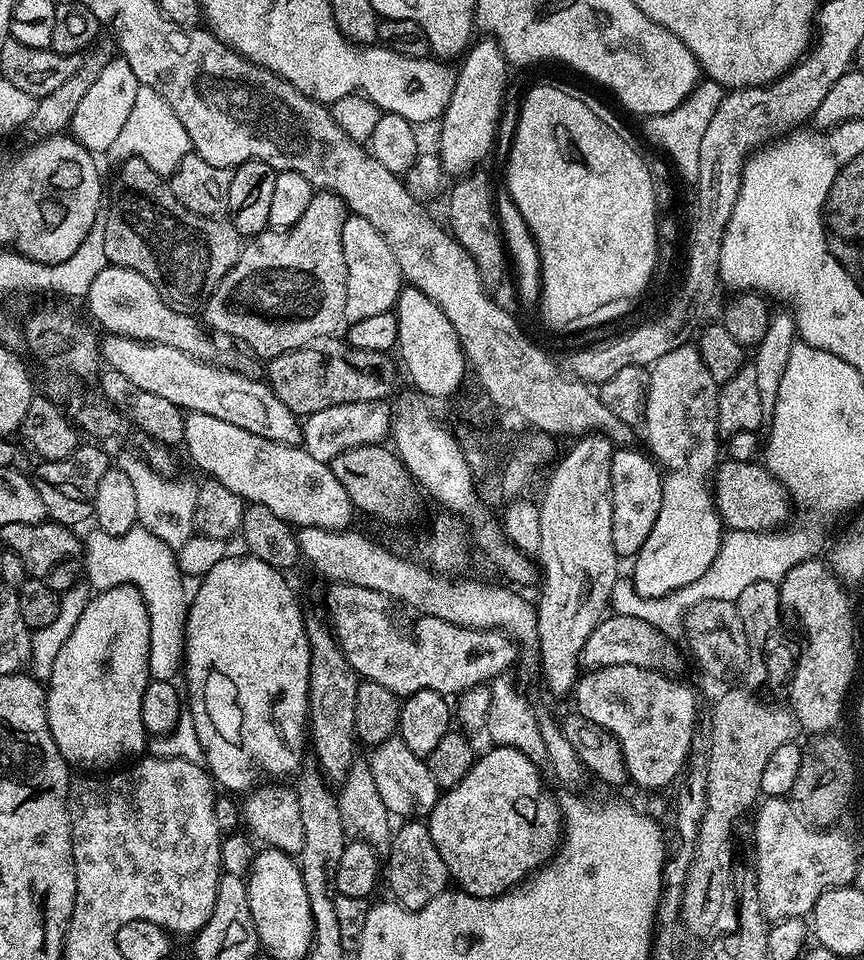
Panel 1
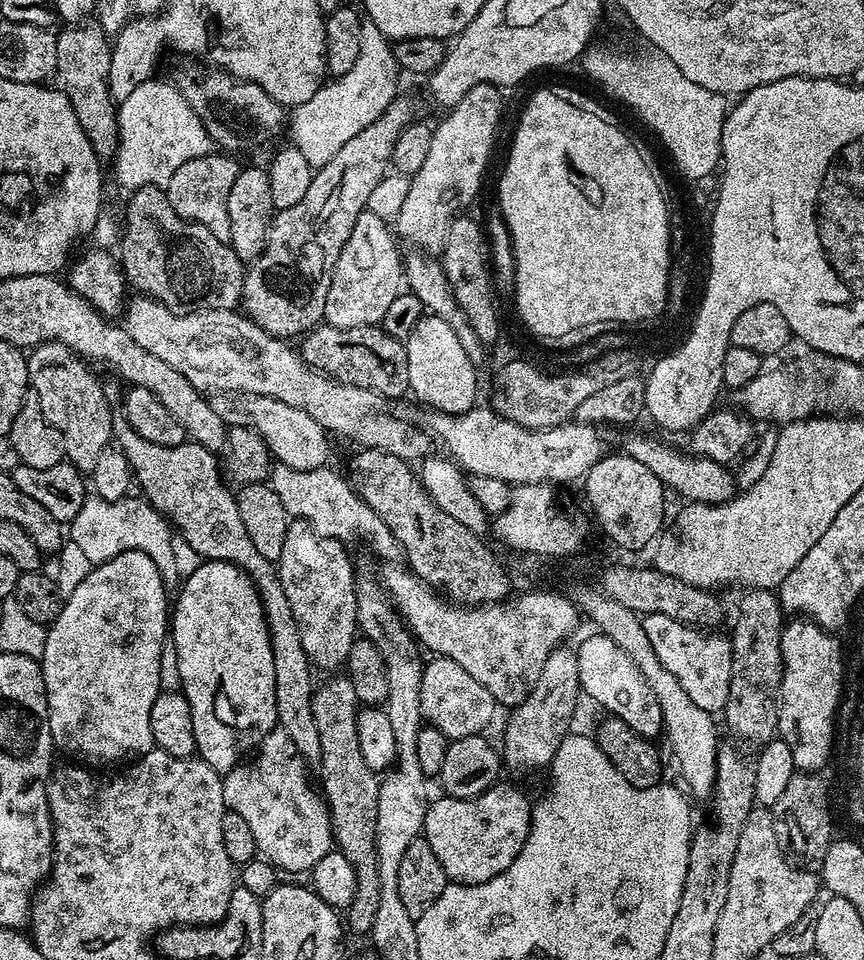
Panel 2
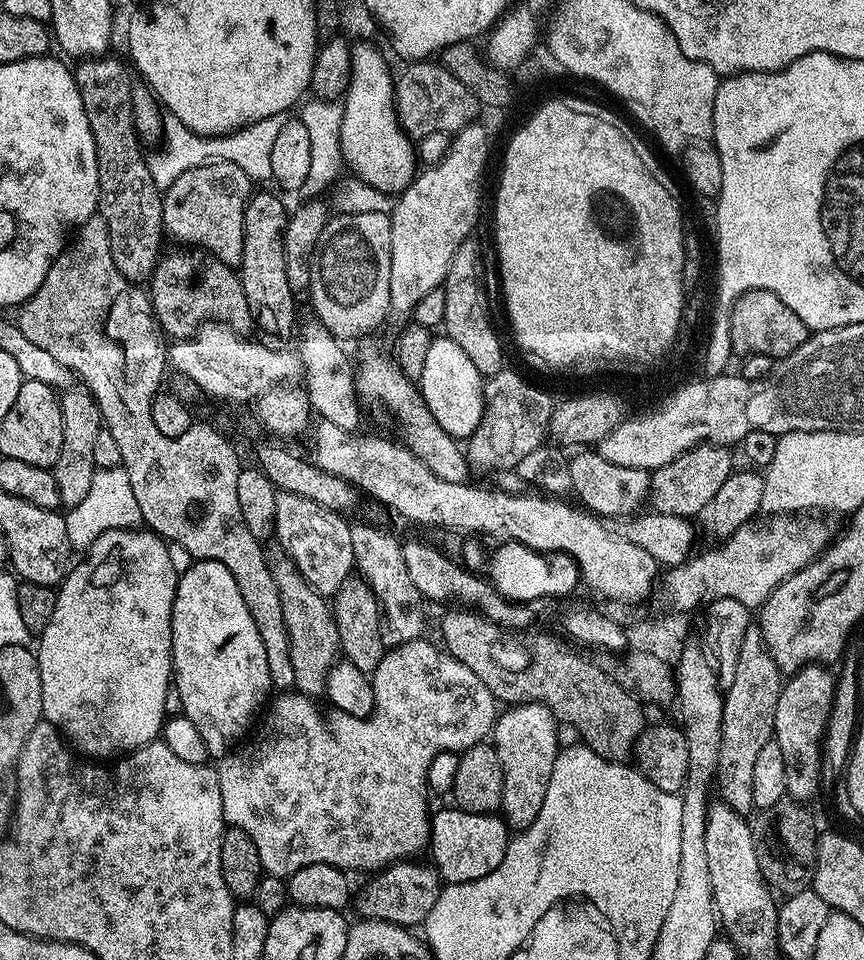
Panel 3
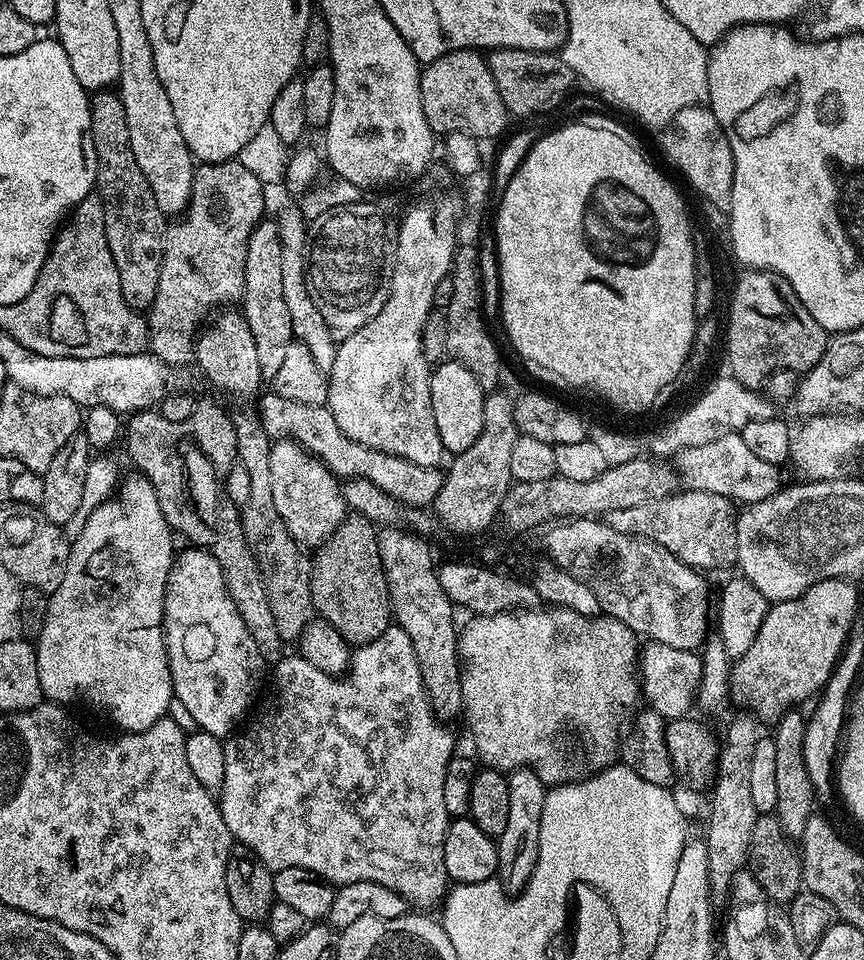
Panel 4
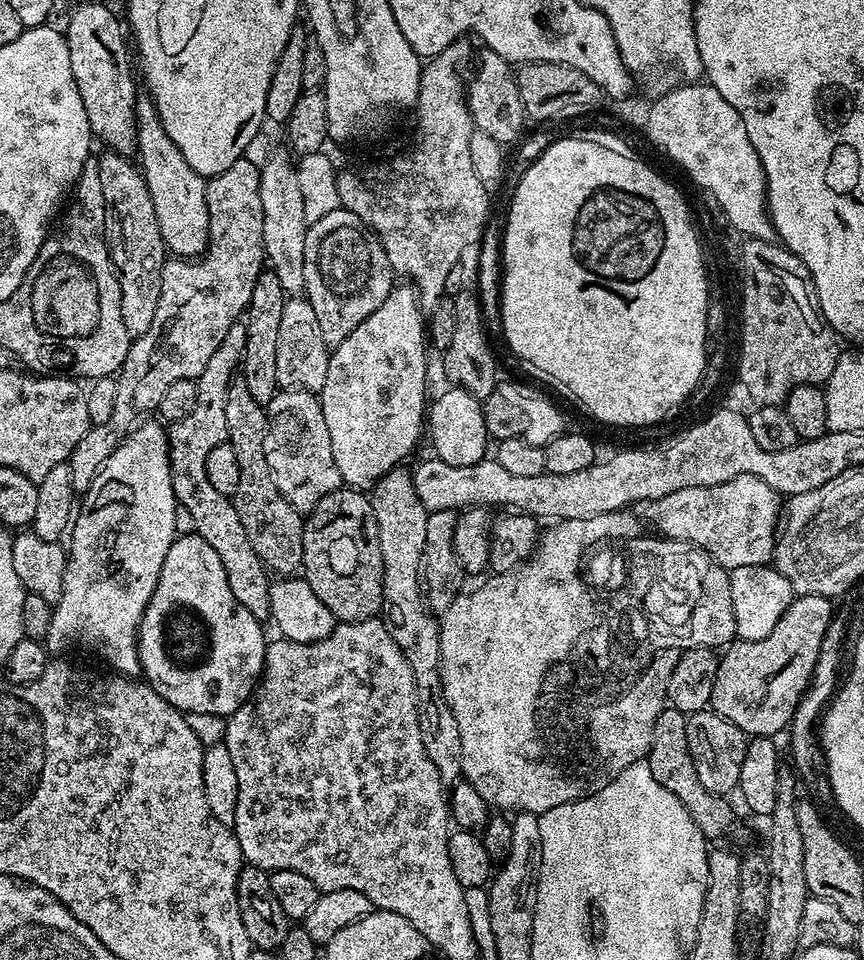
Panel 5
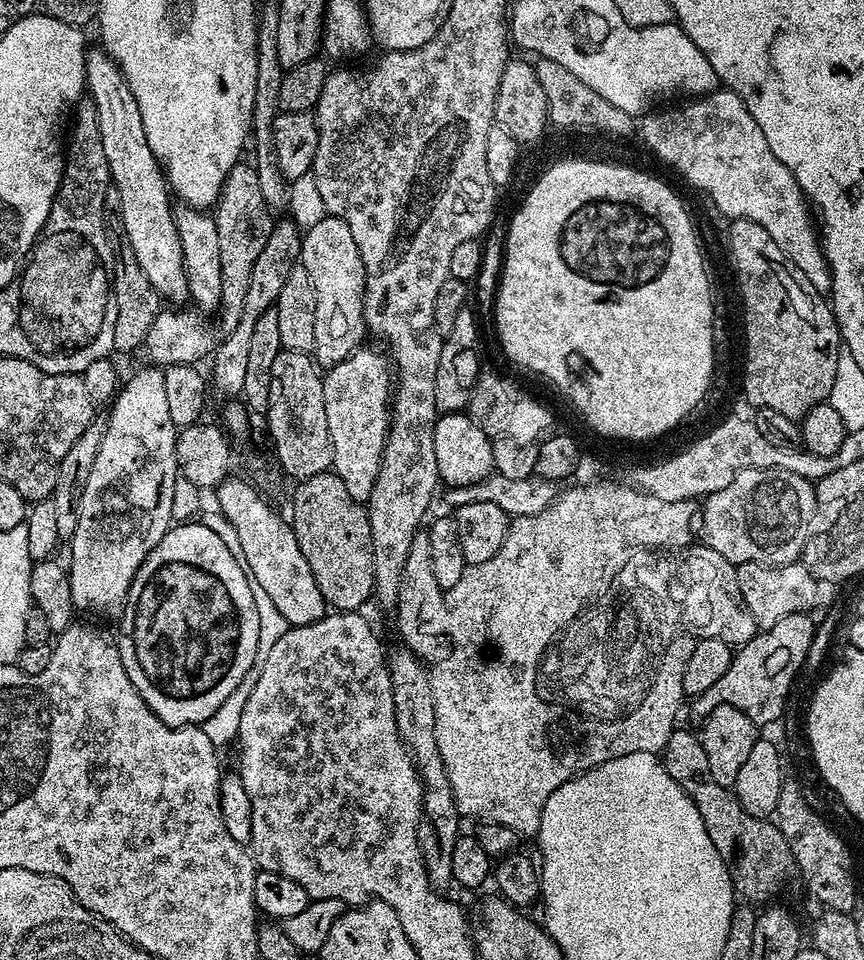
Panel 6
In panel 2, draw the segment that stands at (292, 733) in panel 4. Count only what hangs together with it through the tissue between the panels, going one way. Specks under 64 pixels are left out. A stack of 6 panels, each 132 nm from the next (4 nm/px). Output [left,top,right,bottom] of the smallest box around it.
[222,655,498,873]

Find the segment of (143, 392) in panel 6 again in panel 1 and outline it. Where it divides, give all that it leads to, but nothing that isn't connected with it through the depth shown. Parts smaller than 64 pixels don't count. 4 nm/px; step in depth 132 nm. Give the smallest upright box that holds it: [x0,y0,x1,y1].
[46,584,150,774]

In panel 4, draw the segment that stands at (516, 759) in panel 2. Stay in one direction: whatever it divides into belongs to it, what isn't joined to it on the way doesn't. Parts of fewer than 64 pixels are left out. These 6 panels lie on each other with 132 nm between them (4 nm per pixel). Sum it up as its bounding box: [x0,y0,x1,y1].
[496,768,546,894]

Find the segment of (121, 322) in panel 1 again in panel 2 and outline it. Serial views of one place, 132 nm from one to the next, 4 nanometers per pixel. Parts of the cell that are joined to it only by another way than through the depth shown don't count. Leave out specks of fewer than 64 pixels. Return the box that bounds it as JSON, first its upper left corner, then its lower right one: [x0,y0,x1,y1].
[123,294,434,462]

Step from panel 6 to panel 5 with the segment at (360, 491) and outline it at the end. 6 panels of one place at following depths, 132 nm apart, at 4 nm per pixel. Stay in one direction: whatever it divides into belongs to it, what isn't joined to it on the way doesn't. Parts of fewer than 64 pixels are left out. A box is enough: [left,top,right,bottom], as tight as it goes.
[318,282,429,490]

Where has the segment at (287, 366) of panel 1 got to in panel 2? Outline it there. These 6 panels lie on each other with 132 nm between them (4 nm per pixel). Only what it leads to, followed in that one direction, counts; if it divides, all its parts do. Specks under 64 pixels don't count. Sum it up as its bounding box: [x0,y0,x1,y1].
[298,322,410,400]

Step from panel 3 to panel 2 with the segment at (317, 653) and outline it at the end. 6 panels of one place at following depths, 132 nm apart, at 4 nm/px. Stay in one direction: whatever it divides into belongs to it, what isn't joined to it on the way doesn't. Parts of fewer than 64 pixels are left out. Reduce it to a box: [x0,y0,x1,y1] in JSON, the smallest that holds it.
[312,674,381,937]

